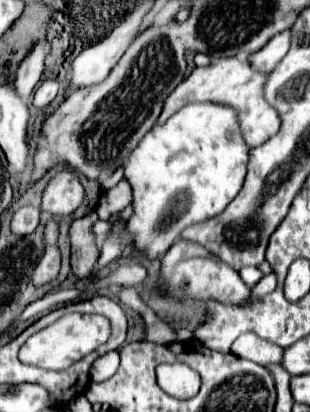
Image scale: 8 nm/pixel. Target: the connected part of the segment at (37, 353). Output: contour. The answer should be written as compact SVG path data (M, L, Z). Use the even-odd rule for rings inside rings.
M67 313L49 326L35 331L25 345L19 349L19 361L25 365L41 367L41 369L69 369L73 363L95 351L109 339L111 323L109 319L100 314ZM55 327L54 331L49 328Z

